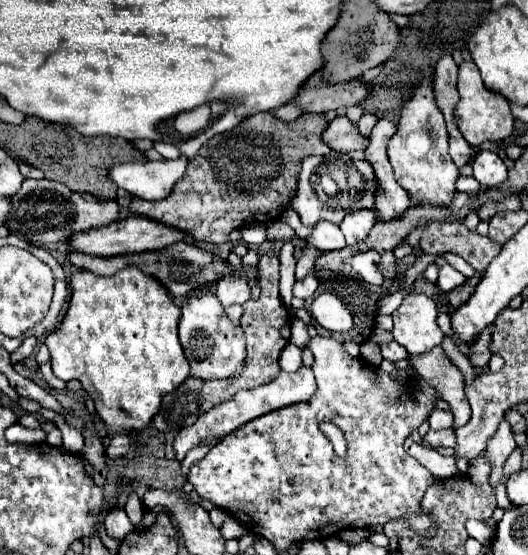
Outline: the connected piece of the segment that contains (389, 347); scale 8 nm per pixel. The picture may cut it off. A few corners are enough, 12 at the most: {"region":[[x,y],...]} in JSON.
{"region":[[382,342],[382,356],[390,362],[398,362],[408,356],[402,346]]}

